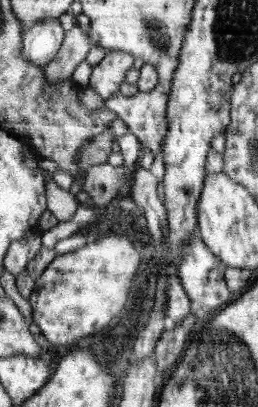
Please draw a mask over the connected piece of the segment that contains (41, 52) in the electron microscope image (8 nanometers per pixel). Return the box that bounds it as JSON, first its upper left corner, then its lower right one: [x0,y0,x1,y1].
[23,18,66,67]

